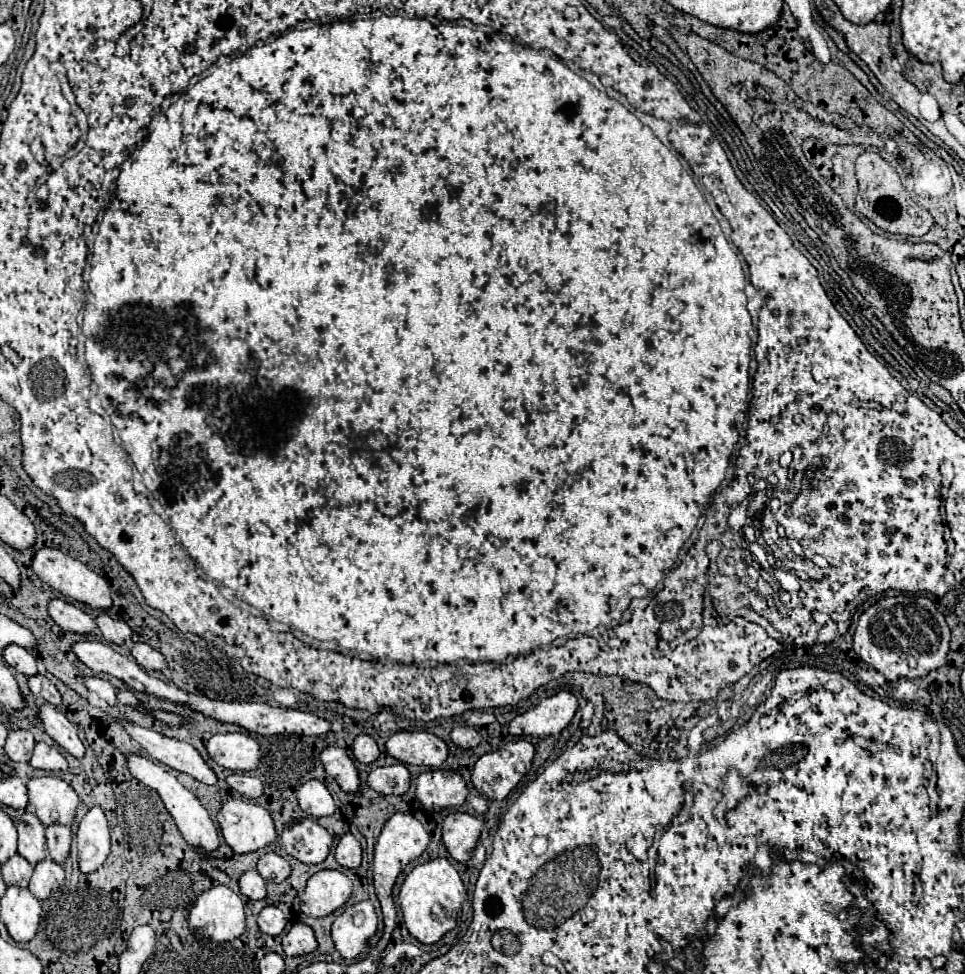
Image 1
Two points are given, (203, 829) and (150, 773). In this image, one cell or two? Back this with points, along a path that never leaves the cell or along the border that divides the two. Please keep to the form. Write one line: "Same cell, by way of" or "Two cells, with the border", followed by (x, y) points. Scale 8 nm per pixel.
Same cell, by way of (179, 806)

